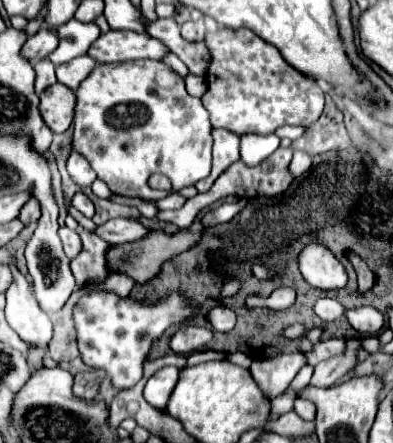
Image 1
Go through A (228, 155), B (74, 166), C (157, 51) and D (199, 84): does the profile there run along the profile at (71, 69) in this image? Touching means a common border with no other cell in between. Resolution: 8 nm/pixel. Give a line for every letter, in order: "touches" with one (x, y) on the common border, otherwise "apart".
A: apart
B: apart
C: touches (93, 58)
D: apart

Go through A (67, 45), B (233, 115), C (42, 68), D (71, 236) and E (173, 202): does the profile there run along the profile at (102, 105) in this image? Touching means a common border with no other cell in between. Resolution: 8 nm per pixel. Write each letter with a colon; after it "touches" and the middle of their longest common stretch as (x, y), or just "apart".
A: apart
B: touches (207, 112)
C: apart
D: apart
E: touches (167, 195)

